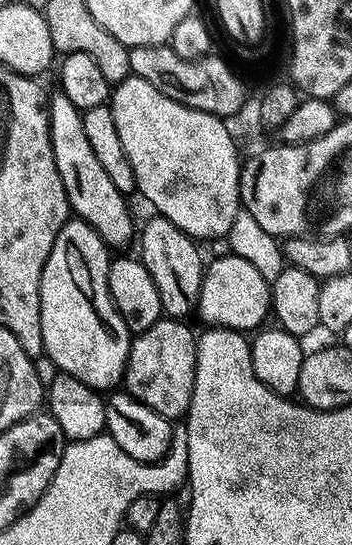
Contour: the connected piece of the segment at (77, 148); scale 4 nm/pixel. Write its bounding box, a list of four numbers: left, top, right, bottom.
[48,93,135,248]

